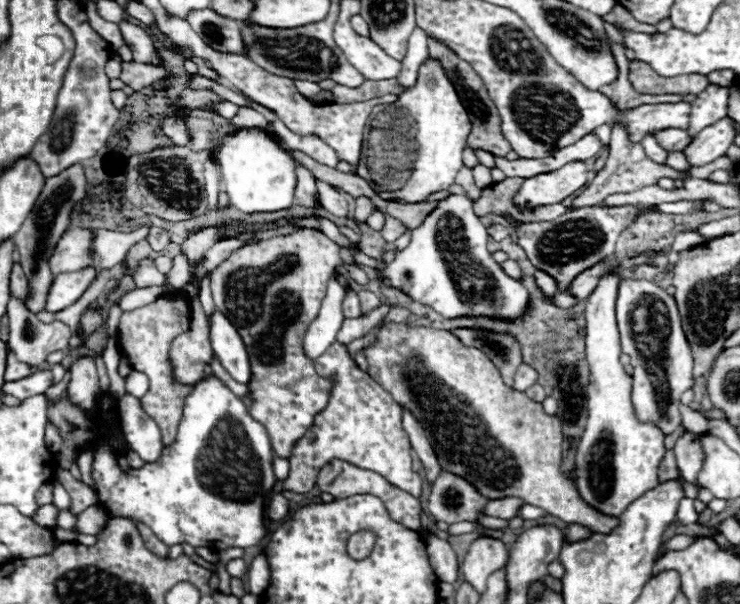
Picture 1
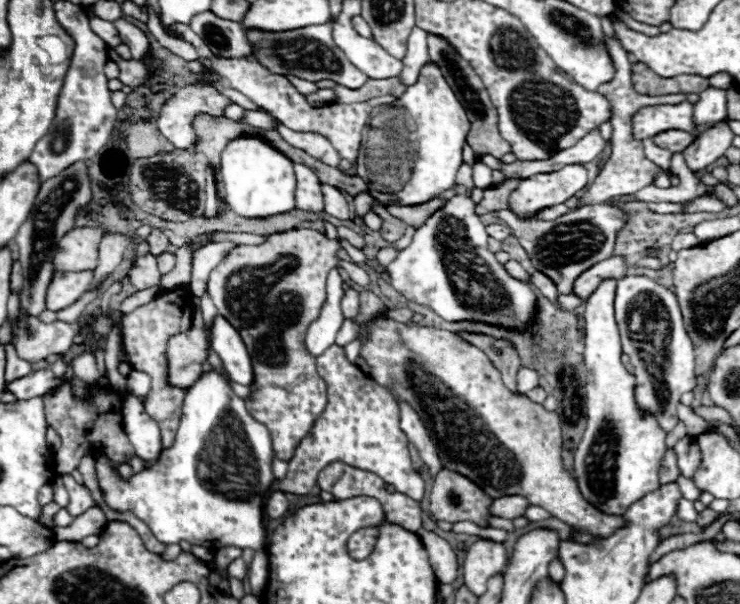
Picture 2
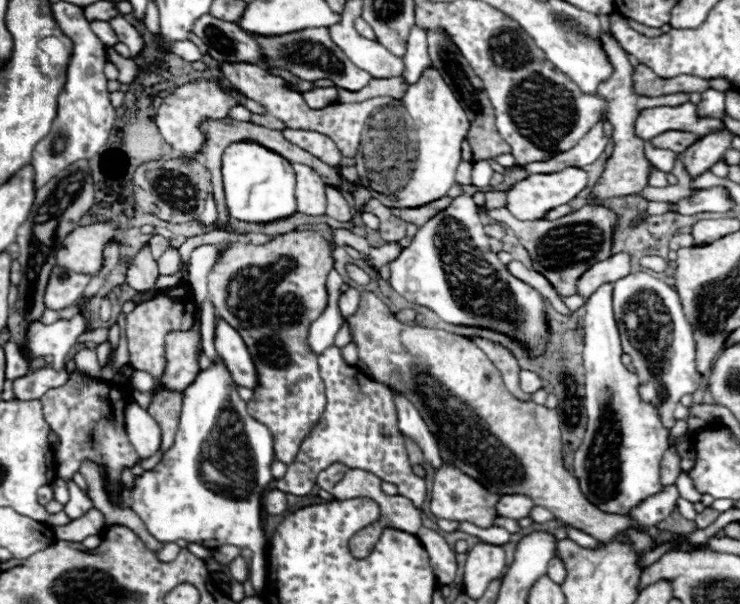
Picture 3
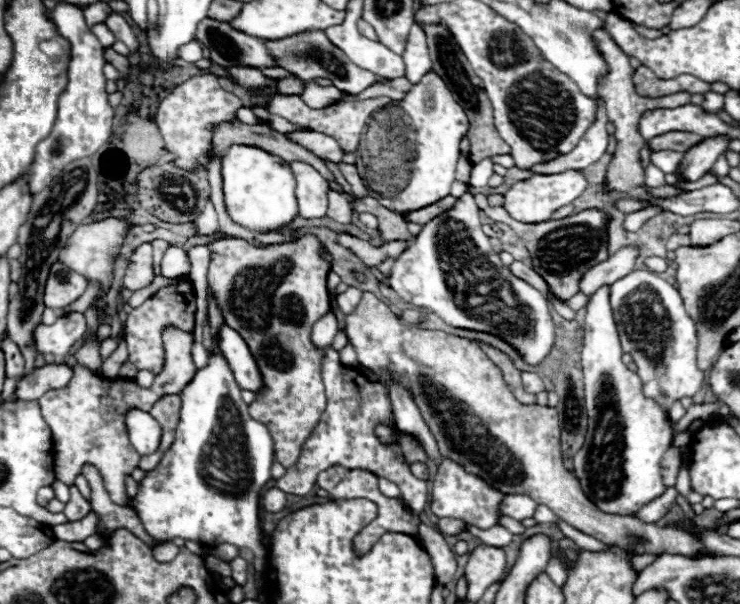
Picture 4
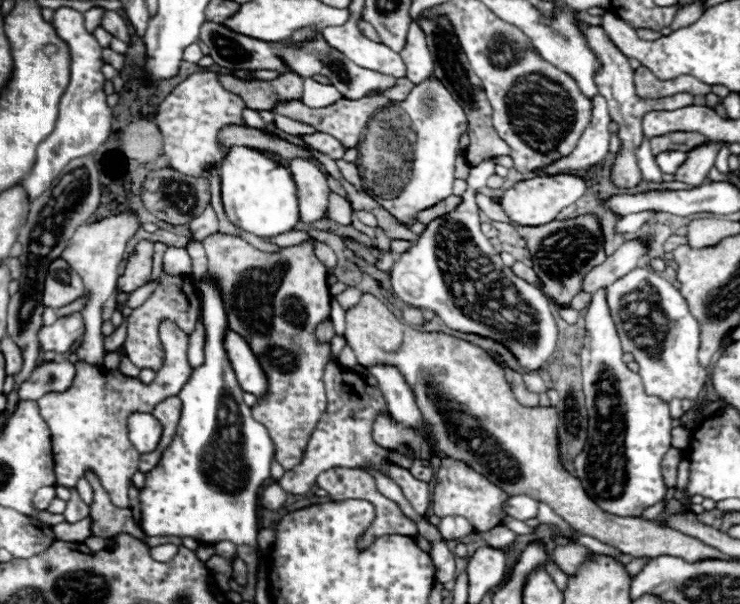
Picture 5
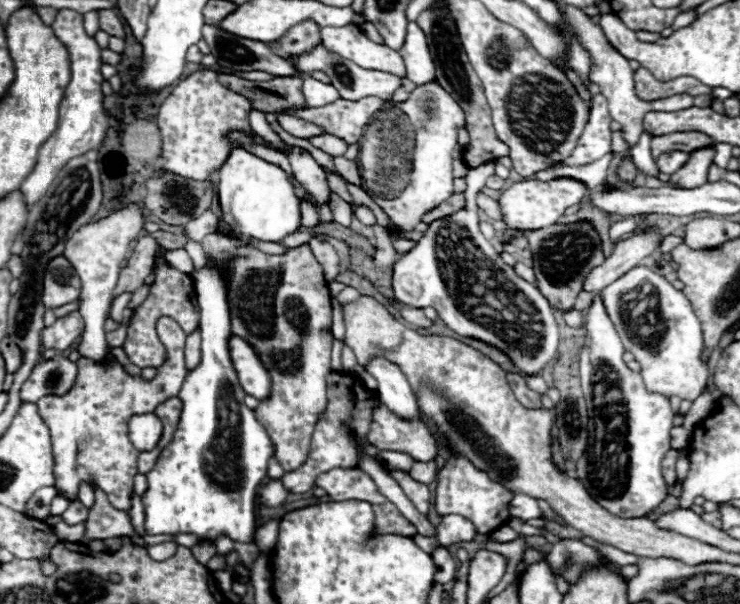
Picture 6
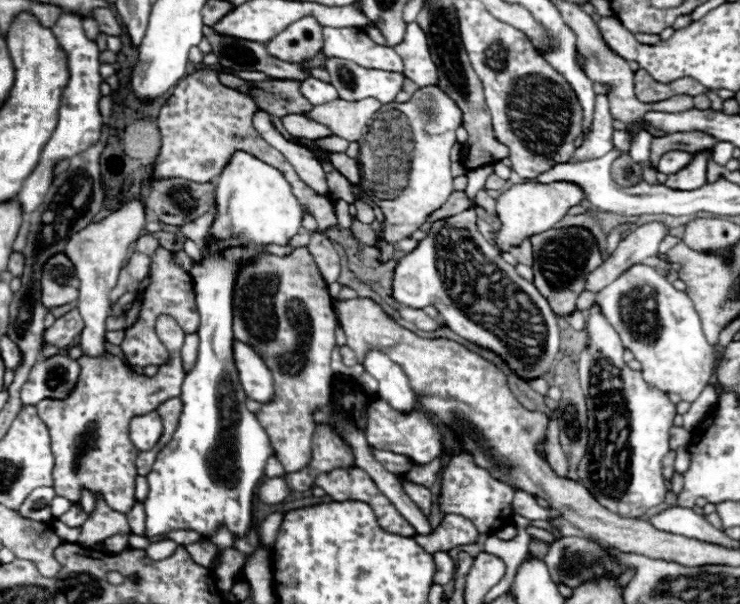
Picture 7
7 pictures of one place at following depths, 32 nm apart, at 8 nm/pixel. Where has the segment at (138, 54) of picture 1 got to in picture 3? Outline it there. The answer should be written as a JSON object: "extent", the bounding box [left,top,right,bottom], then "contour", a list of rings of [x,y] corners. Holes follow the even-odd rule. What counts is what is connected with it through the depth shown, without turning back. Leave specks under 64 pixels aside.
{"extent":[108,16,144,54],"contour":[[[116,16],[116,18],[108,20],[108,24],[110,24],[110,26],[112,26],[112,30],[116,32],[118,40],[120,40],[120,42],[124,42],[124,44],[130,48],[130,52],[132,52],[132,54],[138,54],[138,52],[142,50],[144,42],[142,42],[140,34],[138,34],[138,32],[134,30],[134,26],[132,26],[132,24],[128,24],[122,16]]]}

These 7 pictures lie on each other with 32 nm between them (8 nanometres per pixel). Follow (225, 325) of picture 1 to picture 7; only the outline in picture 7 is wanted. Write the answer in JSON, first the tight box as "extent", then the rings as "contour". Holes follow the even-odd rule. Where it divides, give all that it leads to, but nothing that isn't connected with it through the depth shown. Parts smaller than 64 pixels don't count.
{"extent":[234,340,274,404],"contour":[[[234,340],[234,360],[240,374],[240,384],[248,398],[266,404],[274,398],[272,372],[266,368],[262,358],[254,350],[238,340]]]}

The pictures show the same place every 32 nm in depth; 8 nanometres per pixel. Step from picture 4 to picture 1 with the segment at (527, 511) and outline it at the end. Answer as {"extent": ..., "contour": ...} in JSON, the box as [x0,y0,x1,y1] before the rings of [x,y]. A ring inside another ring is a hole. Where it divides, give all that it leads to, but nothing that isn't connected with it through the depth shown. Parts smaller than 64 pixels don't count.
{"extent":[486,498,526,518],"contour":[[[498,498],[498,500],[490,500],[490,504],[486,506],[486,514],[488,516],[494,516],[494,518],[516,518],[520,508],[524,506],[526,502],[520,500],[520,498]]]}

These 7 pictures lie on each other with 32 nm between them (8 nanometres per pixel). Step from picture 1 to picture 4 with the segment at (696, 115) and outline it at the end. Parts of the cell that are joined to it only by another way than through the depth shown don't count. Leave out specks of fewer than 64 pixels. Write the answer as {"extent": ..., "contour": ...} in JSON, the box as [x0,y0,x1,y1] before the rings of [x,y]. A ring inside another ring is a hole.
{"extent":[702,92,724,114],"contour":[[[706,92],[704,94],[704,104],[702,104],[704,110],[718,114],[718,110],[722,108],[722,104],[724,104],[724,96],[722,94],[716,94],[716,92]]]}

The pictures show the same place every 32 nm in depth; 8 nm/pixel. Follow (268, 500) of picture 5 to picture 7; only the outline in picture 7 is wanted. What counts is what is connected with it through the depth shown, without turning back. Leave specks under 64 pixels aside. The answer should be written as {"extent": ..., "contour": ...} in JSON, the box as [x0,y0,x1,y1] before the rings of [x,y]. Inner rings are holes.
{"extent":[256,474,290,504],"contour":[[[286,474],[278,476],[278,478],[262,480],[256,494],[264,504],[280,504],[280,502],[284,502],[284,498],[290,494],[290,488],[286,484]]]}

